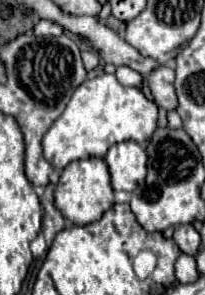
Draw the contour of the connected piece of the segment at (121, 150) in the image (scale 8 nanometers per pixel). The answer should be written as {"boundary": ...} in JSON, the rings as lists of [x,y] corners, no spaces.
{"boundary":[[[133,140],[113,144],[105,162],[111,172],[113,190],[133,192],[139,184],[143,184],[147,174],[147,152],[141,144]]]}

